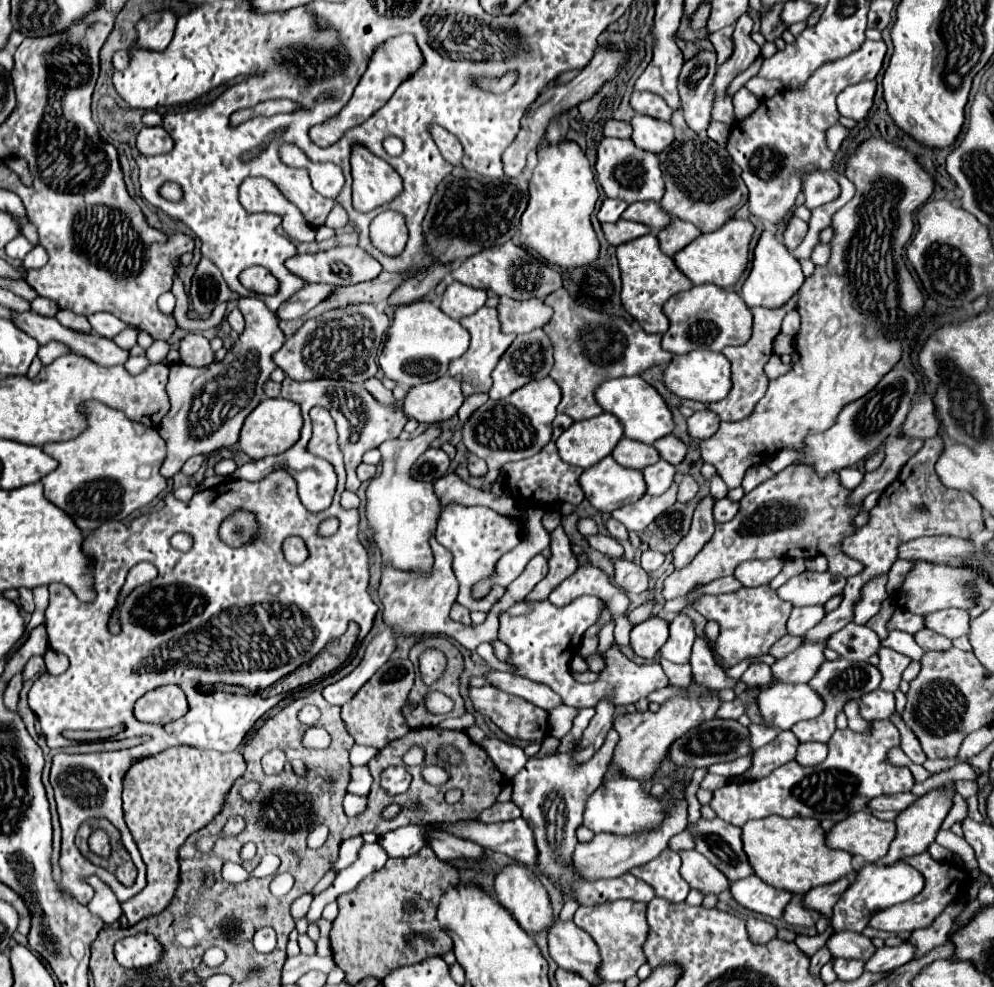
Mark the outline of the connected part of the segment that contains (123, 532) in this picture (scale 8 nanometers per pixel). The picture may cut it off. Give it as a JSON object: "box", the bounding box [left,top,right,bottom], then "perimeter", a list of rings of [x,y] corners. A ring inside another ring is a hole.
{"box":[29,407,379,905],"perimeter":[[[323,407],[311,409],[311,421],[313,437],[307,443],[307,451],[315,457],[327,459],[339,477],[335,501],[329,509],[319,513],[305,509],[297,495],[297,481],[285,469],[277,469],[255,483],[227,479],[213,489],[195,493],[187,503],[169,495],[163,509],[137,517],[131,527],[125,527],[119,521],[107,521],[103,527],[85,537],[83,553],[95,559],[95,601],[79,601],[73,589],[67,585],[49,585],[51,597],[45,611],[49,647],[69,657],[69,669],[61,675],[51,675],[45,671],[29,691],[29,707],[37,715],[43,733],[121,725],[127,727],[131,737],[151,735],[151,739],[139,747],[123,751],[89,755],[61,753],[53,757],[51,785],[63,829],[59,889],[77,899],[81,905],[87,905],[93,899],[93,889],[85,883],[87,875],[97,875],[107,887],[111,887],[121,903],[129,901],[145,887],[145,863],[141,861],[135,839],[125,825],[121,807],[121,781],[125,771],[135,761],[179,745],[235,751],[255,721],[281,701],[281,697],[261,697],[259,693],[263,689],[273,685],[283,675],[295,671],[301,663],[311,661],[329,641],[347,631],[349,621],[375,621],[379,607],[373,603],[367,591],[369,553],[359,541],[359,513],[345,511],[339,505],[339,497],[345,489],[345,469],[341,451],[337,447],[335,423]],[[242,508],[259,515],[260,539],[255,541],[255,545],[231,549],[219,541],[219,523],[225,515]],[[327,517],[339,519],[339,531],[331,537],[319,537],[317,527]],[[179,531],[195,537],[195,547],[189,553],[175,551],[169,545],[169,539]],[[289,535],[303,537],[307,549],[311,551],[309,559],[301,565],[289,565],[283,559],[281,543]],[[141,561],[149,561],[159,569],[157,579],[133,589],[125,601],[119,601],[127,571]],[[275,603],[283,607],[283,613],[287,615],[285,619],[291,623],[253,623],[253,617],[259,613],[257,607],[251,609],[253,605]],[[113,611],[117,611],[121,625],[117,635],[113,635],[107,627],[107,619],[111,619]],[[229,651],[235,653],[229,657],[229,661],[233,661],[235,669],[241,671],[221,669],[225,667]],[[283,651],[291,651],[289,657],[283,657]],[[163,683],[177,683],[185,691],[189,701],[187,715],[167,725],[147,725],[137,721],[131,715],[133,701],[147,691],[161,687]],[[218,683],[240,685],[252,693],[231,695],[224,690],[219,691],[216,688]],[[200,685],[212,685],[214,689],[209,693],[201,693]],[[99,817],[109,819],[121,831],[123,845],[133,855],[133,863],[139,873],[133,887],[123,887],[111,873],[87,861],[75,847],[79,825],[87,819]]]}

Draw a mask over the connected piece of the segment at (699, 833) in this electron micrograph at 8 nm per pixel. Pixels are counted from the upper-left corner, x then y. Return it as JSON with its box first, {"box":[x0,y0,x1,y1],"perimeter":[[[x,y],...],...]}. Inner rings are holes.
{"box":[687,819,753,883],"perimeter":[[[699,819],[695,825],[689,825],[687,831],[693,835],[695,851],[707,857],[731,883],[753,875],[747,855],[741,847],[741,827],[729,825],[721,819]]]}

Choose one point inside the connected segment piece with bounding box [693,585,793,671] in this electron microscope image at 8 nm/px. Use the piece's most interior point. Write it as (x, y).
(752, 619)

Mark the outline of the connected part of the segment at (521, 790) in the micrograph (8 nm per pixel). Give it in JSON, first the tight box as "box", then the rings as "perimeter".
{"box":[511,729,655,905],"perimeter":[[[615,729],[607,733],[607,739],[603,747],[593,755],[589,763],[583,767],[571,767],[569,753],[555,755],[555,757],[535,757],[529,759],[523,771],[511,779],[513,783],[513,803],[521,809],[521,817],[531,825],[533,837],[535,837],[535,847],[537,847],[537,861],[535,867],[539,875],[545,879],[551,879],[553,883],[567,883],[573,891],[567,895],[569,899],[575,899],[579,905],[603,905],[615,899],[631,899],[631,901],[651,901],[655,893],[647,883],[635,879],[633,875],[621,875],[615,879],[585,879],[581,877],[575,867],[573,867],[573,851],[577,847],[577,835],[575,831],[583,823],[583,803],[591,791],[595,791],[605,773],[607,773],[607,763],[613,757],[613,749],[619,741],[619,735]]]}

